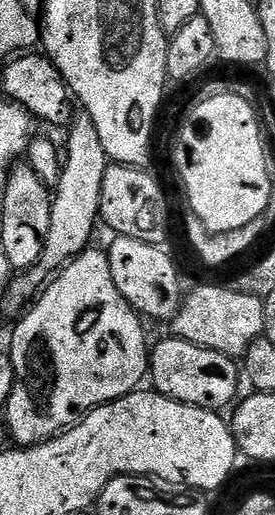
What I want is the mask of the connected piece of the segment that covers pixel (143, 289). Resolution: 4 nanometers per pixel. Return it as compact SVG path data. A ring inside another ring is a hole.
M114 236L113 242L107 245L109 262L111 263L111 279L115 279L115 287L127 299L142 318L154 317L157 321L168 322L181 308L183 292L181 281L177 278L177 269L173 261L160 245L143 243L139 239Z

